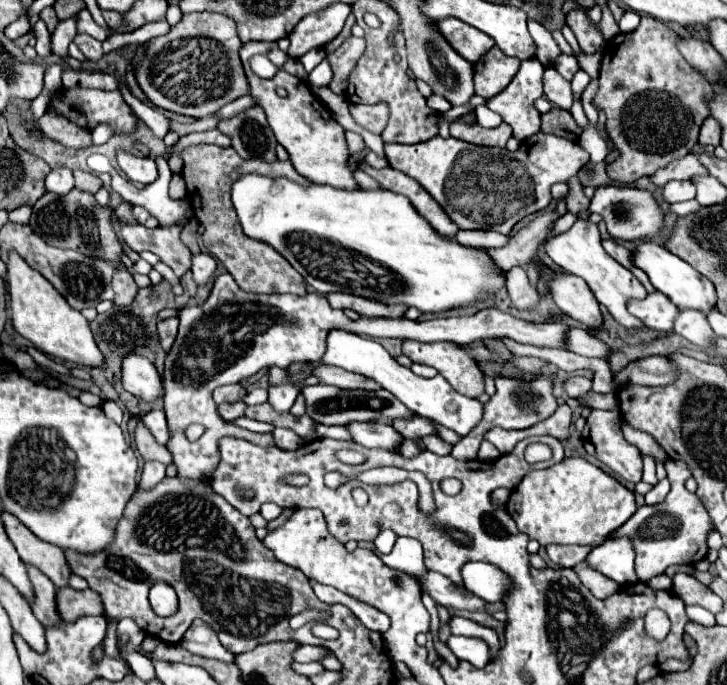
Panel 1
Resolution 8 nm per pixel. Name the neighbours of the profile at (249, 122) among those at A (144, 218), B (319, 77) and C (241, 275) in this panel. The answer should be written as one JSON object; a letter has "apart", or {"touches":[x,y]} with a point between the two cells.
{"A":"apart","B":"apart","C":{"touches":[251,158]}}

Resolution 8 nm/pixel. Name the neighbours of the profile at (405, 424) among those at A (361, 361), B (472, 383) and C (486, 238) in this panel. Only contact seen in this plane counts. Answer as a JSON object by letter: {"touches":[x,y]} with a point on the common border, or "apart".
{"A":{"touches":[423,416]},"B":"apart","C":"apart"}

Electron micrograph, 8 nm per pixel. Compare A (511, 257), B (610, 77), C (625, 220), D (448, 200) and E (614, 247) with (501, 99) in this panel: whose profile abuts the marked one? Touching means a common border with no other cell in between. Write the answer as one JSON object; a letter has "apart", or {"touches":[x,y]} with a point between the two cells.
{"A":"apart","B":"apart","C":"apart","D":{"touches":[530,136]},"E":"apart"}

